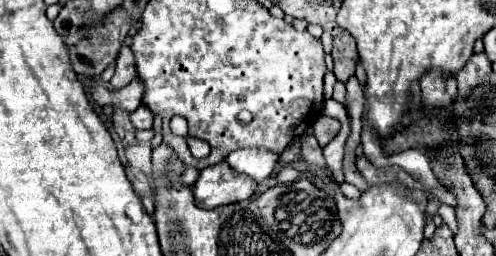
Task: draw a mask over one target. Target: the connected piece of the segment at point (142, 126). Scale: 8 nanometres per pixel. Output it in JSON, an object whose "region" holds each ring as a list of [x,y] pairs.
{"region":[[[140,106],[134,114],[130,114],[130,120],[132,120],[136,130],[150,130],[154,116],[152,116],[152,112],[146,106]]]}

